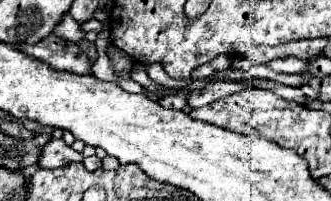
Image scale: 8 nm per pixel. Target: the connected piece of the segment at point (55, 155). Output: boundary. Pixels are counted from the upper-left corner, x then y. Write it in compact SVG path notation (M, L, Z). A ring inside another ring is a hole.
M51 140L51 144L47 144L47 148L43 150L43 160L39 160L39 166L63 168L63 164L67 166L73 162L83 162L83 156L67 146L63 140Z

